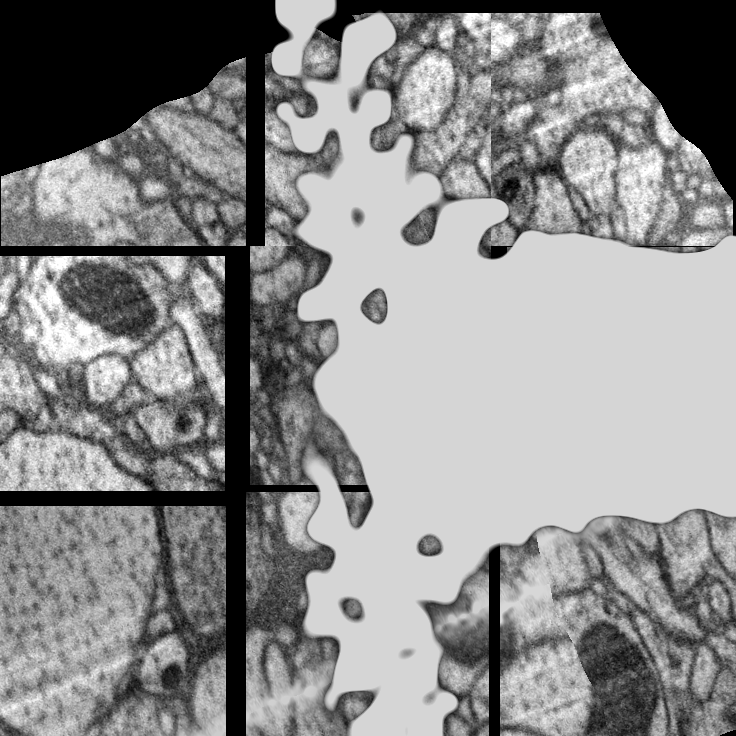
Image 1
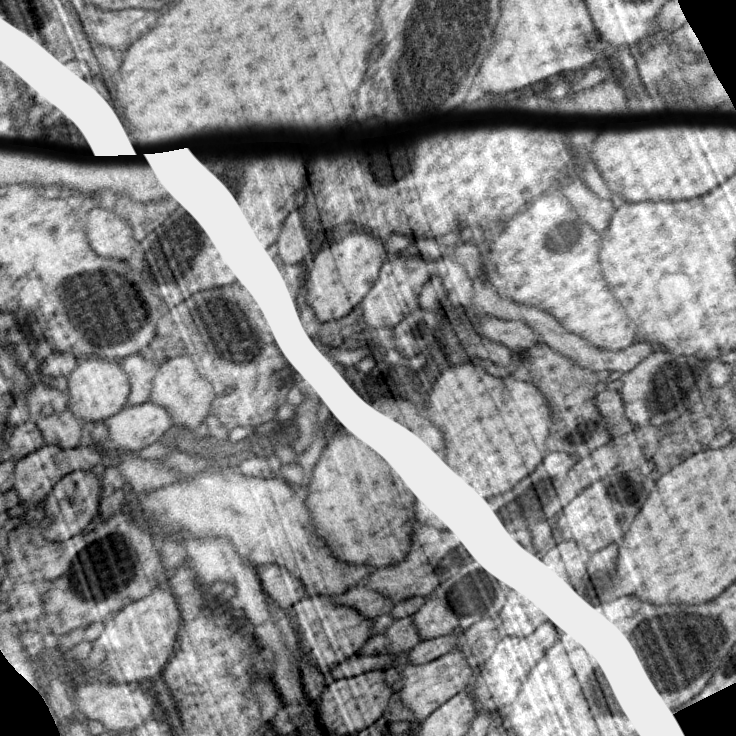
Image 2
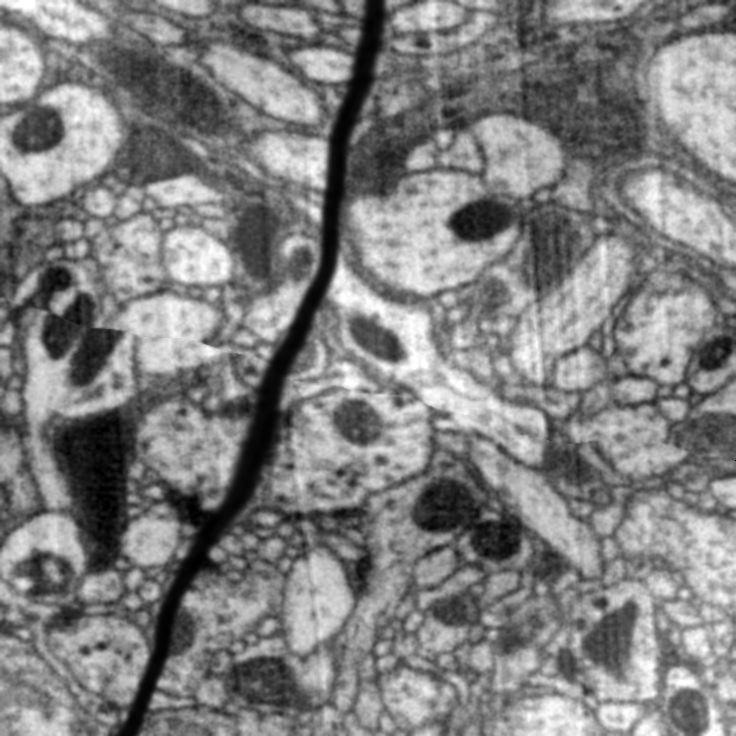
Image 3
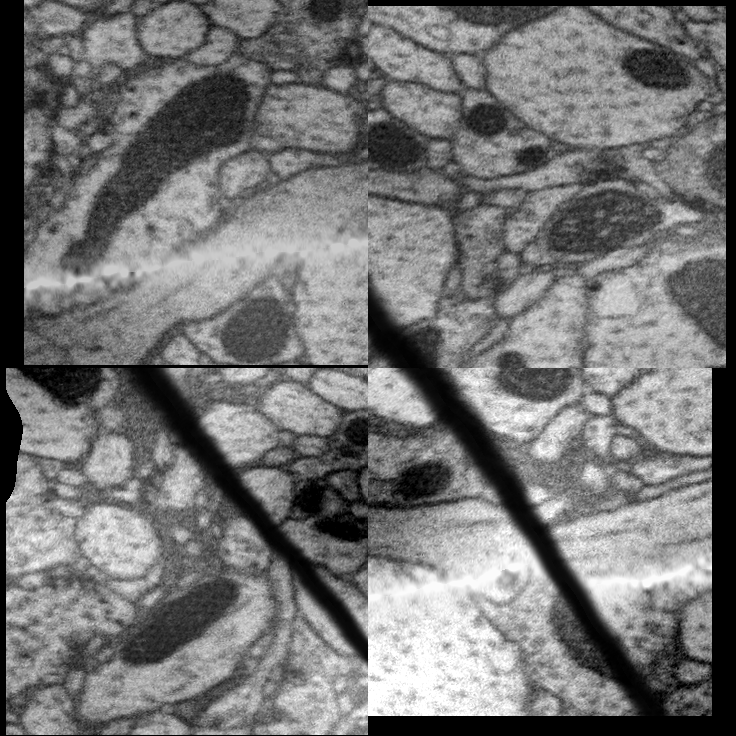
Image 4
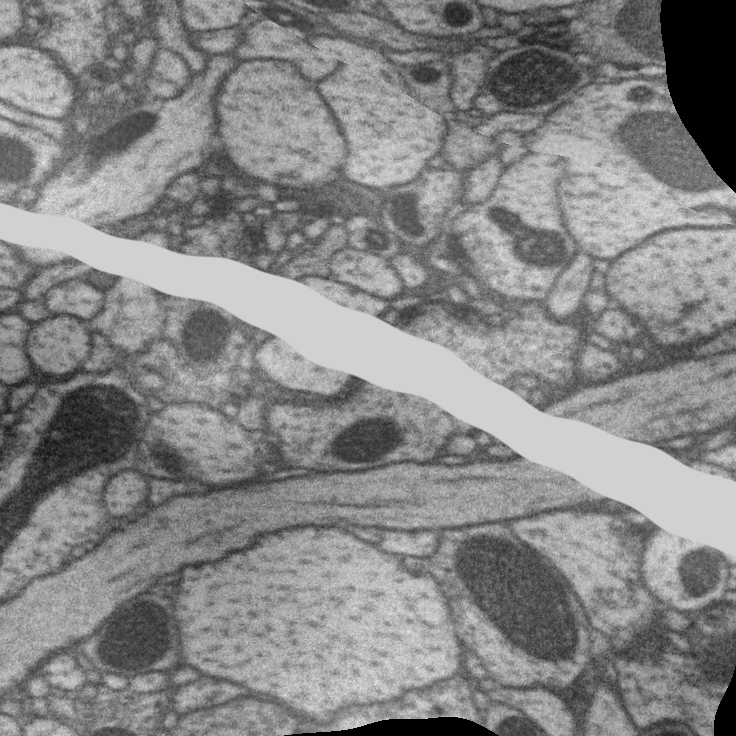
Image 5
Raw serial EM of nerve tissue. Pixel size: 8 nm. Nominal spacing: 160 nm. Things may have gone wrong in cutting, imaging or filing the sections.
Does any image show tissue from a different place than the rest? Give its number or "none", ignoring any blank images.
3

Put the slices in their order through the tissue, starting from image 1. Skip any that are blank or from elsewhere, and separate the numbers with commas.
1, 4, 5, 2

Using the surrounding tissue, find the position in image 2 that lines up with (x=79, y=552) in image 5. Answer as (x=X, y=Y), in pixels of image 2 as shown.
(x=44, y=195)

